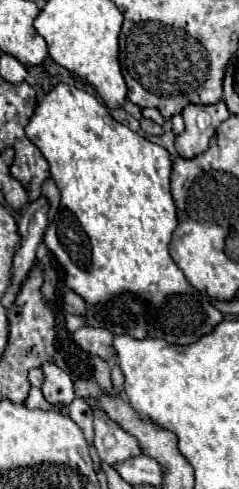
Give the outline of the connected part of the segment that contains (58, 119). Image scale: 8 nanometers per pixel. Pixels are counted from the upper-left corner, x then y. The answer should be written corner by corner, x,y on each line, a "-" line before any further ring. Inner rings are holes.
71,84
53,86
51,92
37,102
25,132
47,158
51,178
61,192
61,204
53,228
47,228
45,244
65,274
65,286
89,304
105,302
121,292
133,292
145,298
153,304
149,308
151,338
163,338
171,344
191,344
209,334
223,320
223,314
213,308
197,288
189,288
183,272
169,256
169,240
177,226
175,204
169,190
169,152
119,124
95,96

